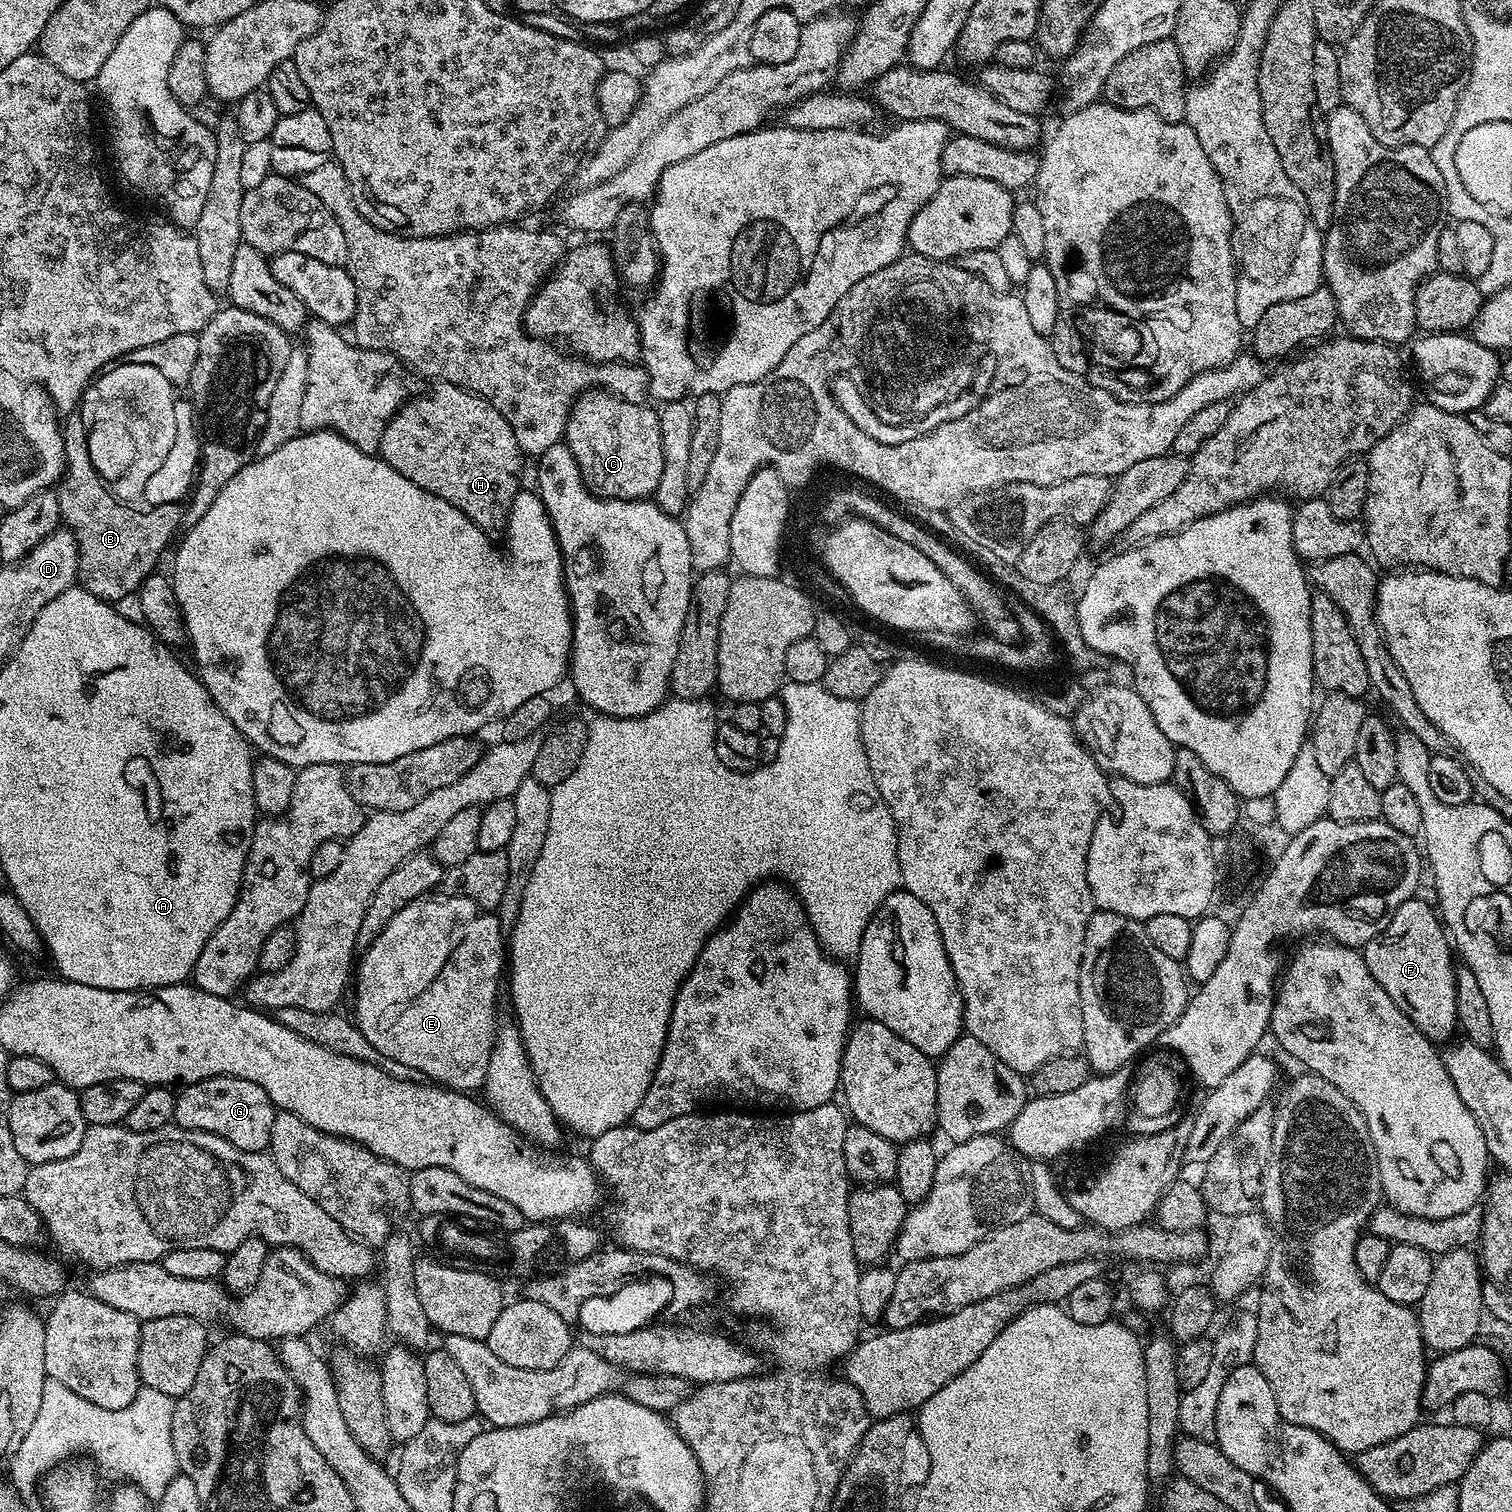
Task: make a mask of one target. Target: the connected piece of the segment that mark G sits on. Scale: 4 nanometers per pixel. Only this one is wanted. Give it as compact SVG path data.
M215 1076L179 1089L174 1120L182 1128L218 1134L240 1152L264 1152L277 1111L262 1086L233 1076Z

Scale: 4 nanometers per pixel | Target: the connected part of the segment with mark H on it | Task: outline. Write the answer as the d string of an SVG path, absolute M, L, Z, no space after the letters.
M440 382L435 387L436 389L433 392L430 390L409 400L403 408L396 411L388 419L387 424L384 426L378 455L381 460L387 462L394 470L398 470L398 474L402 474L402 478L410 478L410 482L414 482L414 486L418 486L438 498L446 498L446 502L450 502L450 506L458 506L458 510L462 510L462 514L466 514L466 518L470 518L470 522L474 522L479 528L483 528L485 532L489 534L503 533L508 527L508 519L512 513L514 498L522 490L522 484L520 484L522 453L518 442L514 438L514 430L510 430L510 422L506 422L506 418L502 418L502 414L498 414L498 410L494 410L494 406L489 400L484 400L481 396L475 396L472 392L466 391L465 388L459 388L453 384Z

